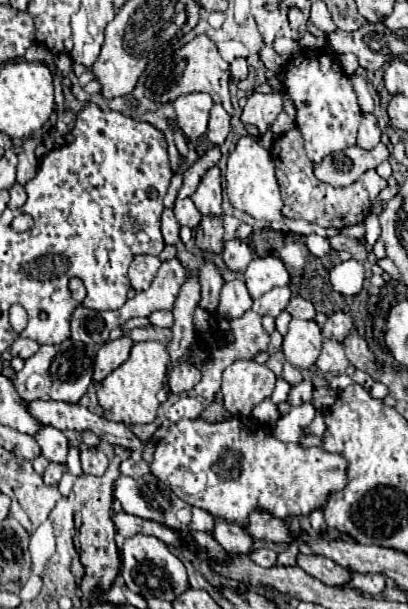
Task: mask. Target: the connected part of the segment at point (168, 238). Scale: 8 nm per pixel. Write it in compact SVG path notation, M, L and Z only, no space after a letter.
M165 209L161 215L161 233L163 233L163 239L167 245L179 243L179 223L171 209Z

